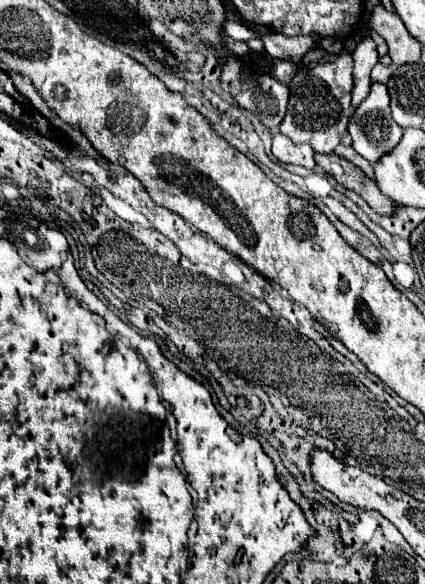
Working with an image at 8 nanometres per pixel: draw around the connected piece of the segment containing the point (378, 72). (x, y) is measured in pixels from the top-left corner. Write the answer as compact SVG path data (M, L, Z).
M377 63L371 71L371 79L379 81L379 83L387 83L387 79L391 77L391 71L393 71L393 67L385 67L383 63Z

